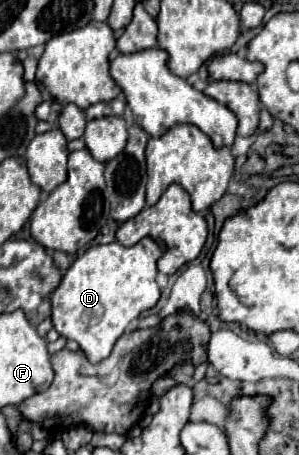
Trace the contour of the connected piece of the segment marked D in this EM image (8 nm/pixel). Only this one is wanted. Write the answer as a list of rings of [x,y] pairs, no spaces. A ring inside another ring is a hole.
[[[143,237],[133,247],[117,241],[109,245],[93,245],[79,255],[61,277],[61,283],[51,291],[51,321],[57,333],[79,343],[81,351],[91,363],[109,357],[115,341],[125,333],[127,325],[143,311],[151,309],[161,295],[157,285],[157,259],[163,255],[161,247]]]

